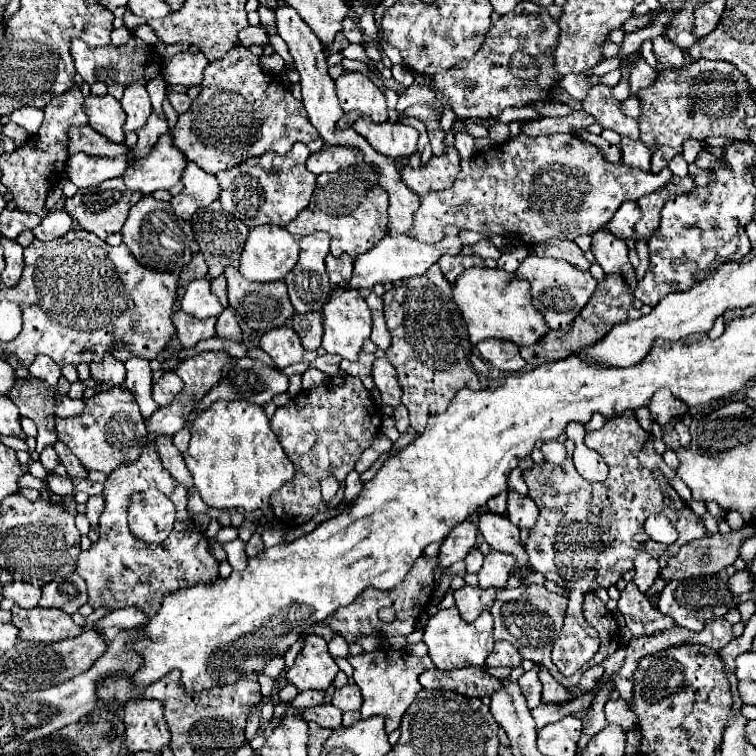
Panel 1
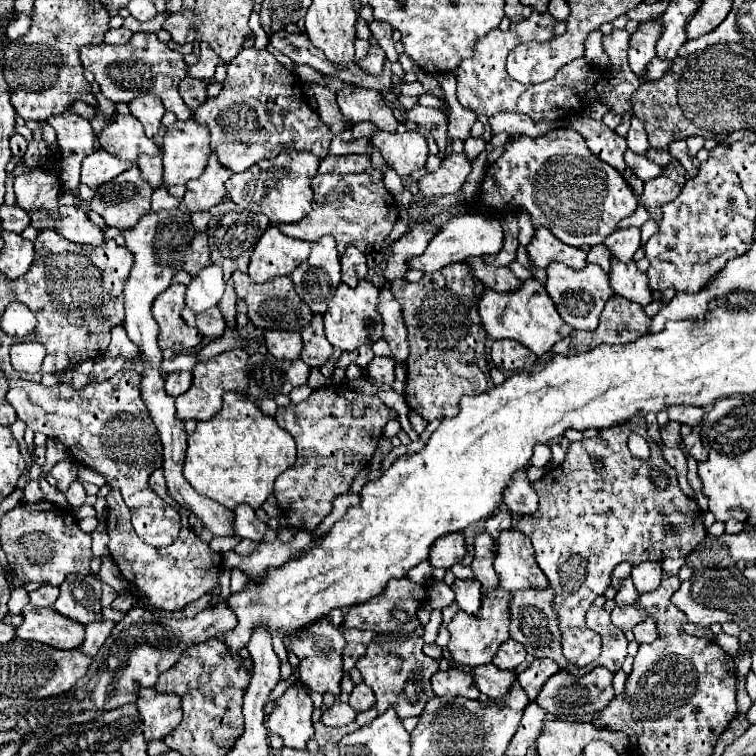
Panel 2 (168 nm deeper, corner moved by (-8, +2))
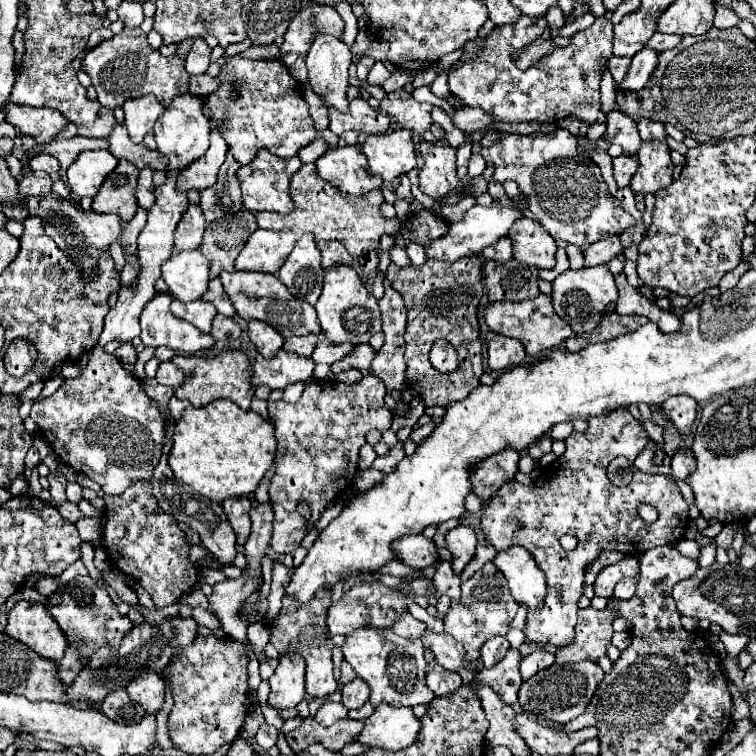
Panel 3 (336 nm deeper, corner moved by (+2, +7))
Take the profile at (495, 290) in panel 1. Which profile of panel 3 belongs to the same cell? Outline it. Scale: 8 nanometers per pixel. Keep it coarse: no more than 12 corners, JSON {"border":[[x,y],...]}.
{"border":[[542,293],[492,303],[490,331],[524,343],[530,357],[576,333]]}

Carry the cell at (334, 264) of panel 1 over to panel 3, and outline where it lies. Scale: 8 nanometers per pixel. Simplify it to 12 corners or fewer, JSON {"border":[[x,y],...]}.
{"border":[[340,241],[322,249],[322,267],[352,265],[350,253]]}

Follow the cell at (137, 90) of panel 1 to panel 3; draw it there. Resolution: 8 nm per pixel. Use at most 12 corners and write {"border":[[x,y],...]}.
{"border":[[156,97],[128,99],[122,109],[130,139],[144,135],[164,111]]}

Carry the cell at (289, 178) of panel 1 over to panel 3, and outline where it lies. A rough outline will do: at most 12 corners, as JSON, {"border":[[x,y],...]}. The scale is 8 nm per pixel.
{"border":[[262,149],[240,167],[244,209],[290,213],[300,159]]}

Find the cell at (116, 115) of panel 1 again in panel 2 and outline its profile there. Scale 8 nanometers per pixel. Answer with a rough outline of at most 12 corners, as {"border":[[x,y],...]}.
{"border":[[116,114],[98,140],[104,150],[132,164],[158,154],[132,114]]}

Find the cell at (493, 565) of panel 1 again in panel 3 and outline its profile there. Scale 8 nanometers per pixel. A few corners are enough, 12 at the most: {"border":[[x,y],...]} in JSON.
{"border":[[468,525],[446,535],[452,569],[462,573],[474,557],[476,535]]}

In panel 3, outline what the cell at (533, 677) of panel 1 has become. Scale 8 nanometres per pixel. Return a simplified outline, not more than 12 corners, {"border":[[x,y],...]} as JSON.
{"border":[[534,651],[522,657],[522,679],[554,663],[554,653]]}

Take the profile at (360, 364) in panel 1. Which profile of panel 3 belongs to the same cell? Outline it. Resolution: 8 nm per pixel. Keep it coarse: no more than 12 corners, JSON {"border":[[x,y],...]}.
{"border":[[320,335],[314,363],[332,363],[352,351],[350,343],[328,341]]}

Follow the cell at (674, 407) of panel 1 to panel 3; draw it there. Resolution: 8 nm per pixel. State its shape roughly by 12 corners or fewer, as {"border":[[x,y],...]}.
{"border":[[670,397],[662,405],[682,435],[696,419],[692,397]]}

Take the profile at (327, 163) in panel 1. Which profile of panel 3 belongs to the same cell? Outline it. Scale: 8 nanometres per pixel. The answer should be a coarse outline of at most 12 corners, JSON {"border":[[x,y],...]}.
{"border":[[358,147],[326,151],[316,169],[340,193],[382,187]]}

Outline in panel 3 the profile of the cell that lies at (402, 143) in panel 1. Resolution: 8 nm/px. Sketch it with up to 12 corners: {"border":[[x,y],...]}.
{"border":[[412,133],[366,137],[368,171],[386,183],[416,167]]}

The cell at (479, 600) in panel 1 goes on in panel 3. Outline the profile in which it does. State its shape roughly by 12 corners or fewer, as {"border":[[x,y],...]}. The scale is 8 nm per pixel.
{"border":[[438,561],[432,581],[438,595],[460,599],[460,577]]}

